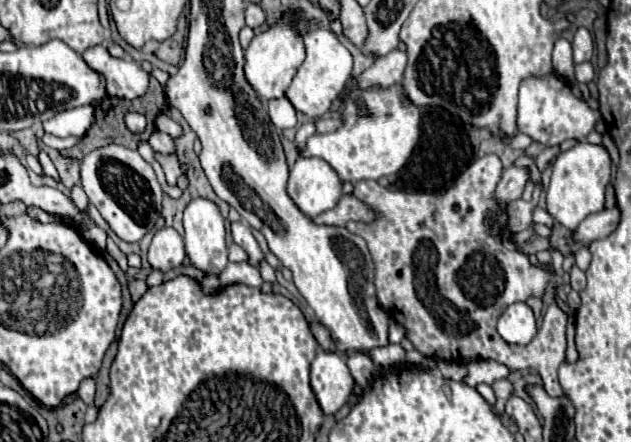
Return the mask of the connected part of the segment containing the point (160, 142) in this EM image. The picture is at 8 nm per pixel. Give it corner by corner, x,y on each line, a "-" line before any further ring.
155,130
155,132
153,132
153,136
149,138
149,146
151,146
157,154
163,154
163,156
173,154
173,156
177,156
175,142
173,142
173,138
171,138
169,134
165,134
165,132

